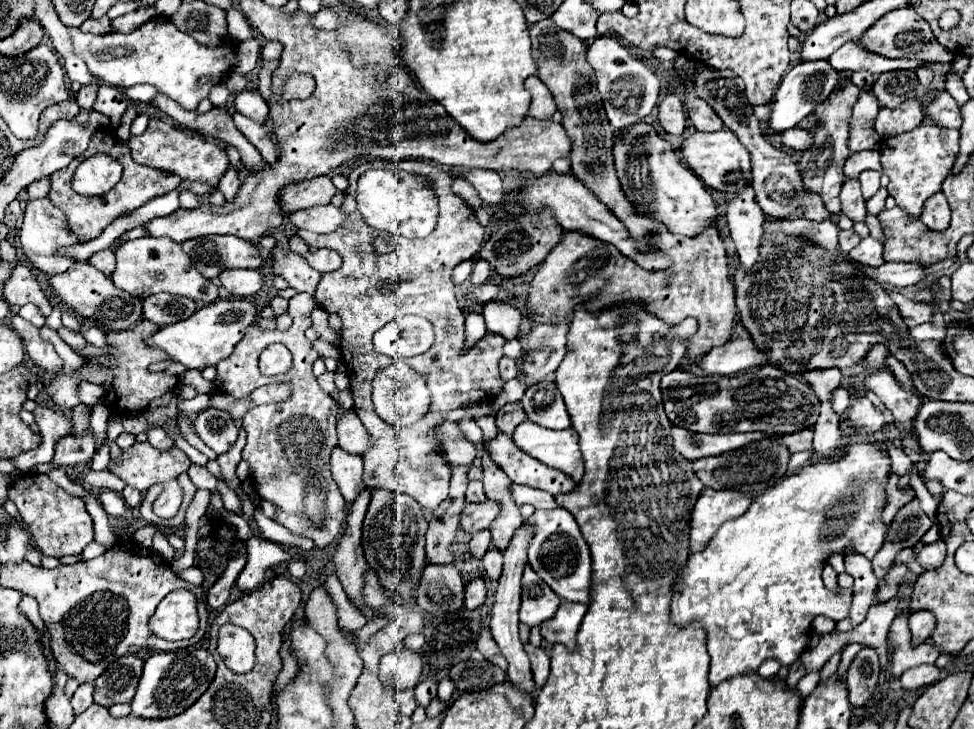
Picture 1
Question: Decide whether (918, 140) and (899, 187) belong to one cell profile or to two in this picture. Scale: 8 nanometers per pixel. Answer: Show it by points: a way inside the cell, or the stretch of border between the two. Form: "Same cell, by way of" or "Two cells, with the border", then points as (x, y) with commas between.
Same cell, by way of (899, 183)

